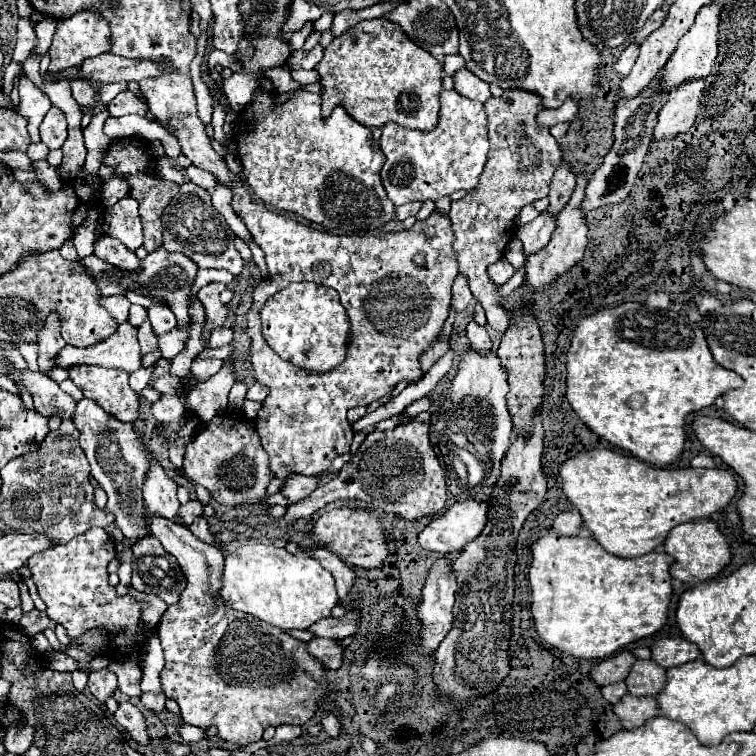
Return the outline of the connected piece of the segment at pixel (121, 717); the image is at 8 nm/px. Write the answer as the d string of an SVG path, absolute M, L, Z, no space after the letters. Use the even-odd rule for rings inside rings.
M122 701L118 705L118 711L114 713L116 721L132 735L132 739L136 739L138 743L148 743L148 731L146 731L146 719L142 715L142 711L130 703L130 701Z

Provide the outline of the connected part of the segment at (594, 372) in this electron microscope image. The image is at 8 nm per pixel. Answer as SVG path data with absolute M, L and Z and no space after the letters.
M622 303L622 305L616 305L616 307L606 307L606 309L600 309L596 311L594 315L588 315L584 317L576 331L574 331L574 337L572 337L572 343L570 343L570 349L566 353L566 371L568 371L568 377L566 377L566 399L568 403L572 405L572 409L576 411L576 415L602 439L610 441L612 445L628 451L630 455L634 455L636 459L640 461L646 461L650 465L656 465L656 467L666 467L670 463L674 463L680 453L682 453L682 447L684 447L684 441L686 441L686 417L692 413L692 411L700 411L708 405L714 403L714 399L718 395L722 395L724 391L728 389L734 389L734 387L740 387L742 385L742 379L738 375L734 375L732 371L726 371L722 365L714 363L712 355L710 355L710 349L706 347L706 339L704 339L704 333L700 329L700 325L696 323L690 323L684 315L680 315L678 311L658 311L658 309L650 309L642 303Z

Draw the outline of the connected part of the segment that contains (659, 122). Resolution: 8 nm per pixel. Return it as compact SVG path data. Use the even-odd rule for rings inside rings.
M704 79L690 81L678 87L678 91L670 91L668 101L658 111L652 141L674 139L680 133L686 133L698 115L702 95L704 95Z

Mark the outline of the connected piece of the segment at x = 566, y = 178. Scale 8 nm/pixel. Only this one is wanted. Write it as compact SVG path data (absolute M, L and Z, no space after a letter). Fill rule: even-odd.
M562 159L560 167L554 171L548 199L560 199L560 203L550 203L550 211L556 215L562 209L562 203L568 203L570 195L574 191L574 173L568 161Z

